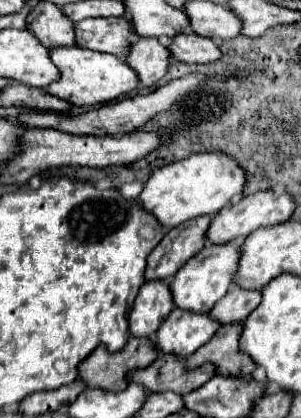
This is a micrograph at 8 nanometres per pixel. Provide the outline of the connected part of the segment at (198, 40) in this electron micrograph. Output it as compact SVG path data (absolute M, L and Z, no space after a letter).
M193 31L179 33L169 45L173 57L183 63L209 63L221 57L221 47L209 37L201 37Z

